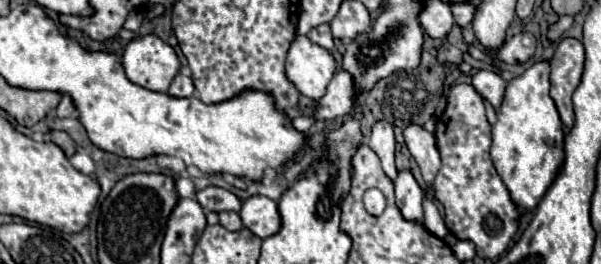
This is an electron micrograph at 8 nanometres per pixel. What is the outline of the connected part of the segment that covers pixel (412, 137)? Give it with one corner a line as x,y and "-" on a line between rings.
409,125
405,131
405,143
411,151
411,155
415,157
423,181
427,185
425,189
425,199
435,199
435,191
433,191
433,179
441,167
441,159
439,159
439,151
437,151
437,143
435,143
435,135
425,131
419,125

